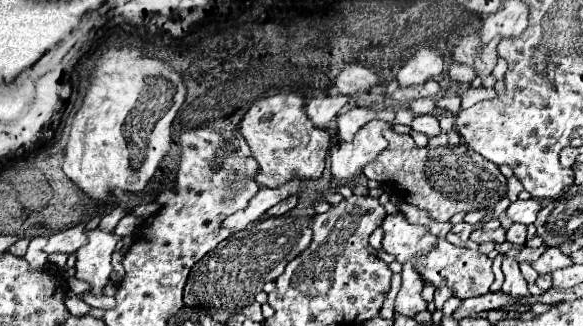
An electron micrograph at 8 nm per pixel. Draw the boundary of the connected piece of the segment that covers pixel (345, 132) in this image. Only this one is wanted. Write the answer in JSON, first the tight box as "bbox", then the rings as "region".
{"bbox":[337,107,395,141],"region":[[[355,107],[355,109],[349,109],[349,111],[345,111],[345,113],[341,113],[339,117],[337,117],[337,137],[341,139],[341,141],[351,141],[353,137],[355,137],[355,133],[363,127],[363,125],[367,125],[367,121],[371,121],[371,119],[383,119],[383,121],[393,121],[393,117],[395,117],[395,113],[393,111],[369,111],[369,109],[359,109],[359,107]]]}

